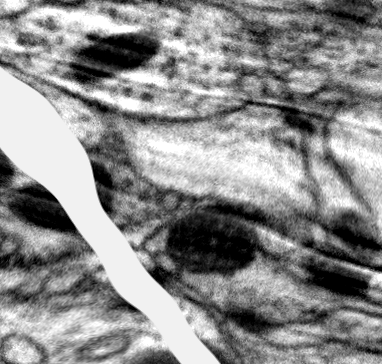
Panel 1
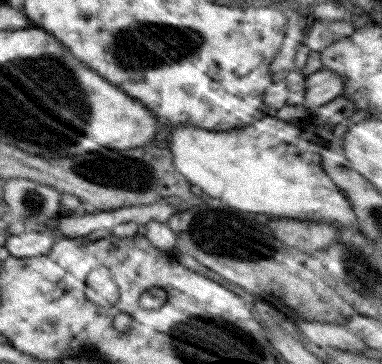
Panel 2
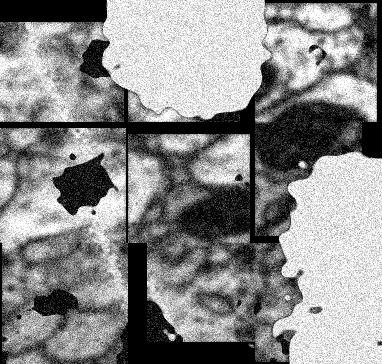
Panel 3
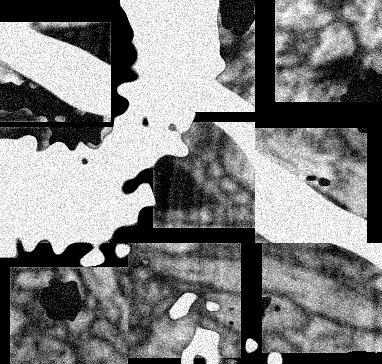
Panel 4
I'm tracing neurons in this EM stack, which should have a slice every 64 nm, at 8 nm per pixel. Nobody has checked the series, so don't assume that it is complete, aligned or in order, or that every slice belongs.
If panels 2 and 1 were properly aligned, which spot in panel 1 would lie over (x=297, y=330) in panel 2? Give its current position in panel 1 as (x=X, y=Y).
(x=267, y=338)

